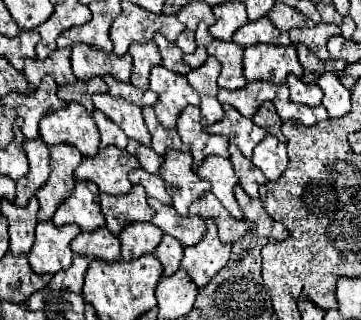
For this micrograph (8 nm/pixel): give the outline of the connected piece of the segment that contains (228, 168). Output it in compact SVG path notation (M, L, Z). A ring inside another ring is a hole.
M220 156L206 158L206 162L202 162L202 166L198 168L198 176L212 184L212 194L232 214L232 218L236 218L236 220L244 218L244 214L234 198L234 192L232 192L234 186L238 184L238 178L236 178L232 162L228 158L220 158Z

